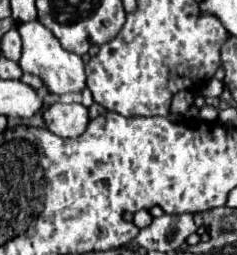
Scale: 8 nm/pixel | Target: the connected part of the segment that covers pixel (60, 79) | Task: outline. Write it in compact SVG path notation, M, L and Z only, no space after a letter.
M33 20L27 24L19 24L17 32L23 40L23 54L19 60L19 66L23 68L23 72L39 76L45 82L47 90L57 96L63 96L67 92L79 92L85 88L85 64L81 56L63 50L51 30L47 30L41 22Z

